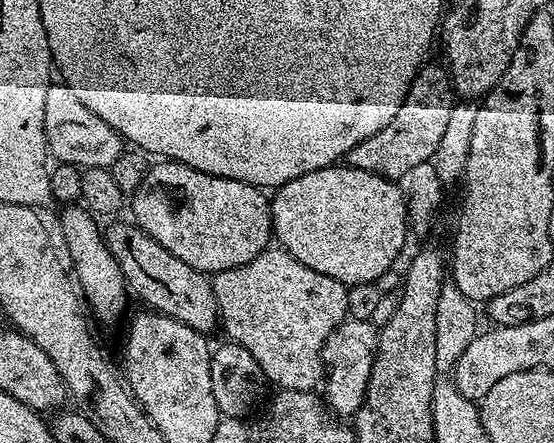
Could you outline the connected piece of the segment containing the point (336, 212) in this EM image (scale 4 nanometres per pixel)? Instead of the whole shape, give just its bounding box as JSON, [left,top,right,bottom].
[271,166,407,286]

